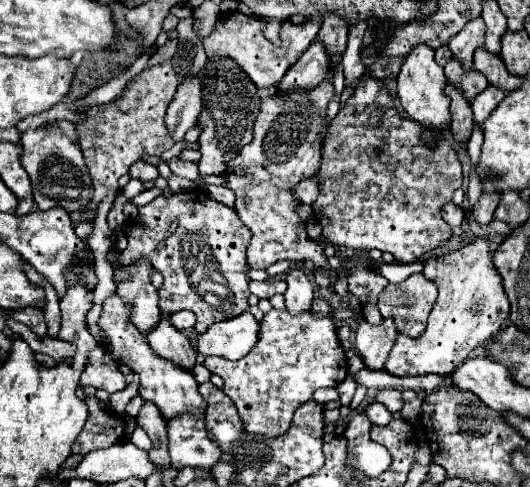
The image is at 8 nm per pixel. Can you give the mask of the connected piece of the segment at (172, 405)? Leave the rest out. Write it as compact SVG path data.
M118 294L106 298L98 326L110 338L110 344L106 346L110 356L118 364L130 366L140 376L140 396L146 402L154 402L164 420L170 420L170 416L180 416L182 412L196 412L196 410L206 412L206 400L202 400L202 396L198 394L198 384L196 384L194 376L154 354L154 350L150 348L146 338L132 326L130 306L124 304L124 300Z

